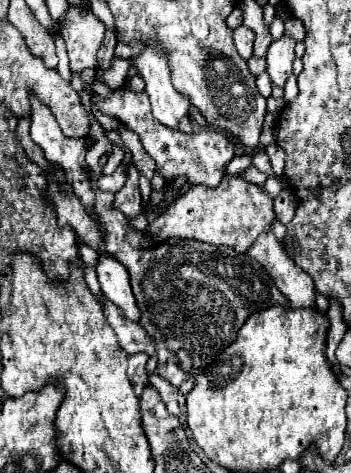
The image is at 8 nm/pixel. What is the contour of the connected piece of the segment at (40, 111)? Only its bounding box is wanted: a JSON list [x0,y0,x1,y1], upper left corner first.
[30,98,94,206]

